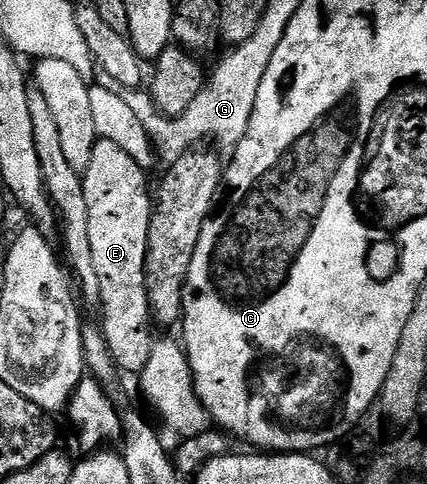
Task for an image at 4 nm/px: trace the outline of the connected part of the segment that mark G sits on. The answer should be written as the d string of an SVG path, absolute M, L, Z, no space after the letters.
M231 50L223 55L224 59L215 67L215 72L210 72L206 80L203 92L195 98L193 105L185 109L185 113L177 116L164 115L157 113L155 103L150 94L143 89L128 89L125 85L113 81L109 73L100 70L97 75L97 83L101 89L107 89L110 93L122 95L125 104L133 109L134 116L147 131L150 142L154 144L158 158L164 164L175 163L180 157L191 148L198 146L201 139L208 135L215 139L218 145L227 149L234 150L248 132L248 123L257 101L257 89L261 89L261 81L257 77L249 77L249 73L237 71L237 57Z

